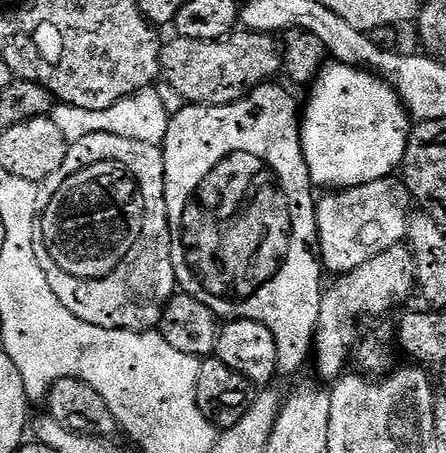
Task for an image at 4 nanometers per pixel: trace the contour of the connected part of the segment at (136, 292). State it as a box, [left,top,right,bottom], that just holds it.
[37,134,177,332]

